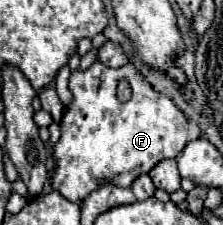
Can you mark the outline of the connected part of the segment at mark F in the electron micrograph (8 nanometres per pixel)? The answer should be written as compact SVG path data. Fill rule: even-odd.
M99 60L87 70L77 68L69 78L69 90L73 98L61 118L61 138L53 146L57 168L51 178L53 188L67 200L83 202L97 188L97 182L113 182L129 188L139 174L183 152L187 144L187 116L167 94L155 90L131 62L117 70L107 68ZM121 78L131 84L133 94L129 102L121 102L115 96Z

